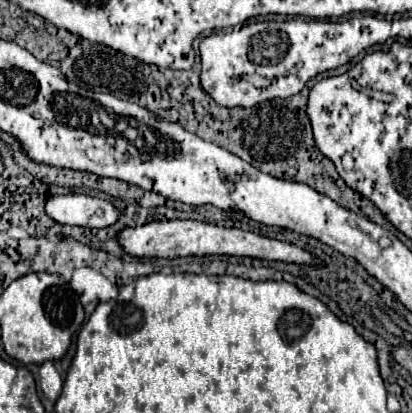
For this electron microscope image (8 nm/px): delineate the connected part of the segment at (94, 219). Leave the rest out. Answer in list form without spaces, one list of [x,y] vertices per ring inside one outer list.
[[[70,193],[50,196],[45,204],[46,213],[59,224],[105,228],[117,222],[119,210],[108,201],[86,194]]]

